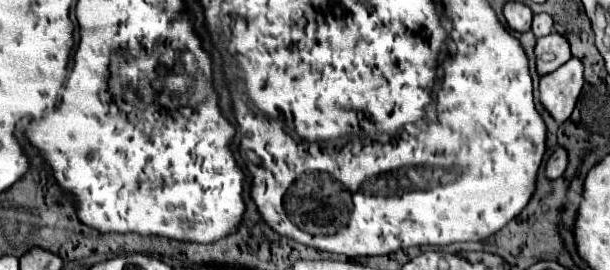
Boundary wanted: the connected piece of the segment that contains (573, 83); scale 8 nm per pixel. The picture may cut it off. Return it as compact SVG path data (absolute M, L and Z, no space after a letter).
M570 59L554 73L540 77L540 103L554 117L556 123L564 123L580 95L584 85L584 65L578 59Z

